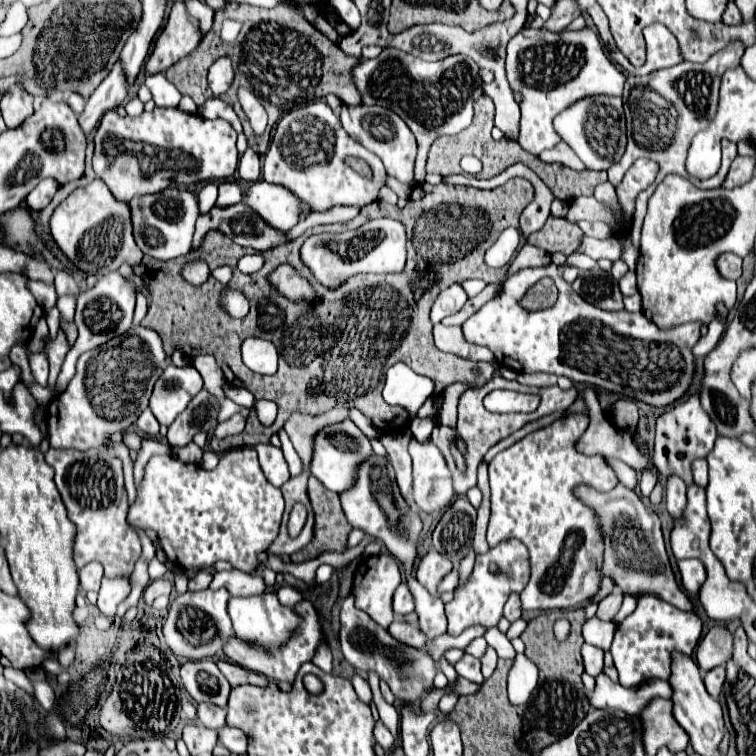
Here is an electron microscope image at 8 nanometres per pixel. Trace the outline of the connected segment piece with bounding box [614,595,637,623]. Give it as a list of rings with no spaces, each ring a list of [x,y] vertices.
[[[624,595],[624,599],[621,605],[614,623],[621,623],[628,615],[630,615],[636,608],[637,597],[634,595]]]

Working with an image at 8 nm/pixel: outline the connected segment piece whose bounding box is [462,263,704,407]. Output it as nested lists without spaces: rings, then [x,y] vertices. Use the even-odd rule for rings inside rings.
[[[550,263],[550,265],[546,265],[546,267],[538,267],[538,269],[522,269],[520,273],[516,273],[514,277],[510,277],[510,279],[504,283],[504,289],[500,291],[500,295],[498,295],[496,299],[488,301],[476,315],[472,315],[472,317],[462,325],[464,337],[466,337],[470,343],[488,347],[488,349],[494,353],[496,361],[498,361],[500,365],[504,365],[504,367],[510,367],[510,369],[514,369],[514,371],[518,371],[518,373],[546,371],[546,373],[554,373],[554,375],[566,375],[566,377],[572,379],[574,383],[594,385],[594,387],[598,387],[598,389],[604,389],[604,391],[610,391],[610,393],[616,393],[616,395],[622,395],[622,397],[632,397],[632,399],[636,399],[636,401],[644,401],[644,403],[648,403],[648,405],[652,405],[652,407],[668,407],[668,405],[676,403],[680,397],[684,397],[684,395],[690,391],[690,385],[692,385],[692,379],[694,379],[694,373],[696,373],[696,359],[694,359],[694,355],[692,355],[692,347],[700,341],[700,337],[702,337],[700,329],[702,329],[702,327],[704,327],[702,323],[694,321],[694,323],[686,323],[686,325],[680,325],[680,327],[670,329],[670,331],[662,331],[662,329],[658,329],[656,325],[652,325],[642,313],[630,313],[630,311],[604,311],[604,309],[598,309],[598,307],[586,303],[576,291],[572,291],[570,283],[562,277],[558,265],[554,265],[554,263]],[[542,277],[552,277],[552,279],[554,279],[554,283],[556,283],[556,287],[558,287],[558,301],[556,301],[556,305],[552,305],[550,309],[528,311],[528,309],[524,309],[524,307],[520,305],[520,301],[524,299],[526,291],[528,291],[534,283],[538,283]]]

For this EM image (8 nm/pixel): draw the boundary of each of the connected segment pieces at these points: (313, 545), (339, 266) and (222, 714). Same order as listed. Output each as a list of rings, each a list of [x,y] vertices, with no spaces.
[[[316,477],[308,479],[308,497],[316,519],[314,537],[304,549],[290,555],[292,563],[314,559],[324,551],[344,551],[346,537],[352,531],[352,527],[346,523],[346,517],[342,515],[338,493],[328,491]]]
[[[382,217],[354,231],[312,235],[302,245],[300,255],[316,279],[328,287],[338,287],[356,273],[400,273],[406,263],[406,227],[396,219]]]
[[[200,703],[198,705],[198,719],[208,729],[222,729],[226,725],[226,709],[214,707],[212,703]]]

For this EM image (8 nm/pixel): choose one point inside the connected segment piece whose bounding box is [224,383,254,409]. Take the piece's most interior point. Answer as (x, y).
(240, 396)

